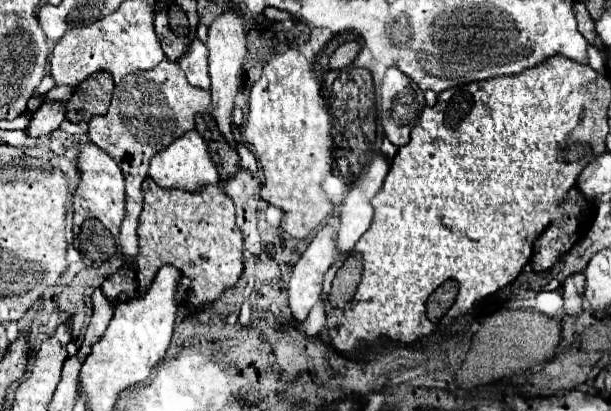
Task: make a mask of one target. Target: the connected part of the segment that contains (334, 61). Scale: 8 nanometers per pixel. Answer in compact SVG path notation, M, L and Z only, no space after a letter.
M343 42L331 56L329 60L329 68L331 70L339 70L339 68L345 68L349 64L353 64L353 60L357 58L357 52L359 52L359 44L357 42Z

